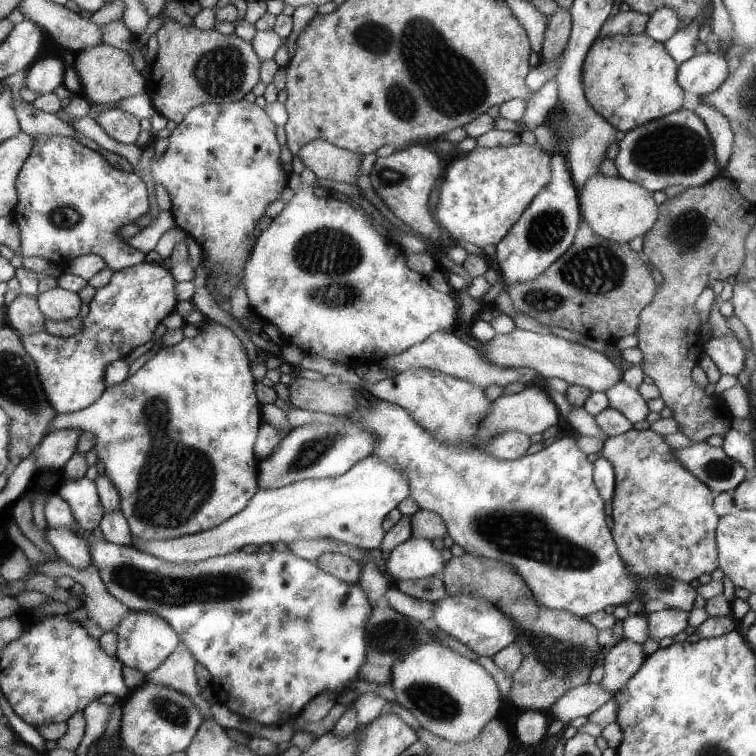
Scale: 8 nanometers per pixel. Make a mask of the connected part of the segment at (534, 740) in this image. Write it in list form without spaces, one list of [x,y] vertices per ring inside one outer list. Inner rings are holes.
[[[532,709],[520,710],[520,714],[514,725],[515,733],[522,745],[541,745],[546,738],[550,724],[550,716],[545,711],[533,711]]]

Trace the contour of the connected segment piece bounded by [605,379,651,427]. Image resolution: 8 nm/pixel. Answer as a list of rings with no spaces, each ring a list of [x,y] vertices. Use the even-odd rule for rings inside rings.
[[[621,379],[605,393],[609,398],[609,406],[619,410],[635,427],[645,424],[651,410],[638,389],[631,388]]]

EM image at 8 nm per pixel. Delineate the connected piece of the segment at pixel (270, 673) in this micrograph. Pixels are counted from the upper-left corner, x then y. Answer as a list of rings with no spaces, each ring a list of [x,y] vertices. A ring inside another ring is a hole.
[[[53,491],[47,496],[44,505],[45,517],[48,527],[59,529],[70,529],[82,535],[84,540],[87,540],[90,547],[91,562],[98,569],[101,579],[104,581],[106,588],[112,596],[115,596],[122,604],[125,604],[131,611],[140,611],[152,613],[163,618],[174,630],[179,634],[181,643],[186,645],[190,654],[200,662],[213,678],[215,687],[215,695],[219,698],[218,702],[221,705],[227,706],[232,712],[255,718],[258,722],[264,725],[282,724],[292,722],[304,712],[304,706],[312,700],[320,692],[325,690],[334,691],[336,695],[340,694],[347,684],[360,675],[360,670],[368,660],[368,650],[366,650],[366,626],[369,622],[370,615],[373,613],[373,604],[368,598],[368,592],[364,590],[358,583],[346,583],[338,577],[331,575],[329,572],[322,571],[315,561],[307,561],[306,559],[298,558],[284,548],[276,547],[270,554],[264,552],[245,553],[237,550],[225,555],[207,558],[205,561],[197,563],[173,563],[164,560],[163,558],[155,557],[154,555],[143,553],[132,547],[117,545],[106,540],[98,540],[92,535],[92,531],[87,531],[74,518],[69,502],[61,497],[56,491]]]

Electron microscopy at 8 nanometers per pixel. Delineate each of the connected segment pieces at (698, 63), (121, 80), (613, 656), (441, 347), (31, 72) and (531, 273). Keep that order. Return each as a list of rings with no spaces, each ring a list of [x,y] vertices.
[[[704,51],[684,61],[677,81],[686,92],[701,97],[714,92],[728,78],[728,62],[724,56]]]
[[[100,43],[75,54],[74,68],[80,80],[82,91],[90,104],[114,104],[126,97],[142,94],[146,91],[148,82],[134,67],[134,61],[126,51]]]
[[[624,637],[608,648],[604,661],[604,676],[601,685],[614,694],[625,686],[634,673],[642,666],[646,655],[643,644]]]
[[[438,331],[431,334],[425,341],[411,346],[408,350],[401,352],[399,355],[385,358],[380,363],[376,363],[380,368],[391,368],[397,371],[408,369],[430,369],[435,370],[454,378],[467,380],[476,386],[486,389],[491,384],[507,386],[510,382],[523,382],[527,386],[530,384],[542,384],[544,378],[538,371],[522,368],[505,369],[501,366],[489,363],[487,359],[479,352],[478,349],[470,347],[463,343],[456,332]]]
[[[50,40],[44,42],[43,53],[26,69],[25,86],[40,95],[51,93],[64,82],[63,59],[50,54],[50,46],[54,45]]]
[[[553,153],[550,158],[550,182],[534,197],[532,204],[522,213],[520,220],[508,236],[497,244],[497,261],[505,286],[514,283],[526,283],[541,276],[554,261],[568,252],[577,234],[580,222],[578,193],[570,174],[567,157],[562,153]]]

